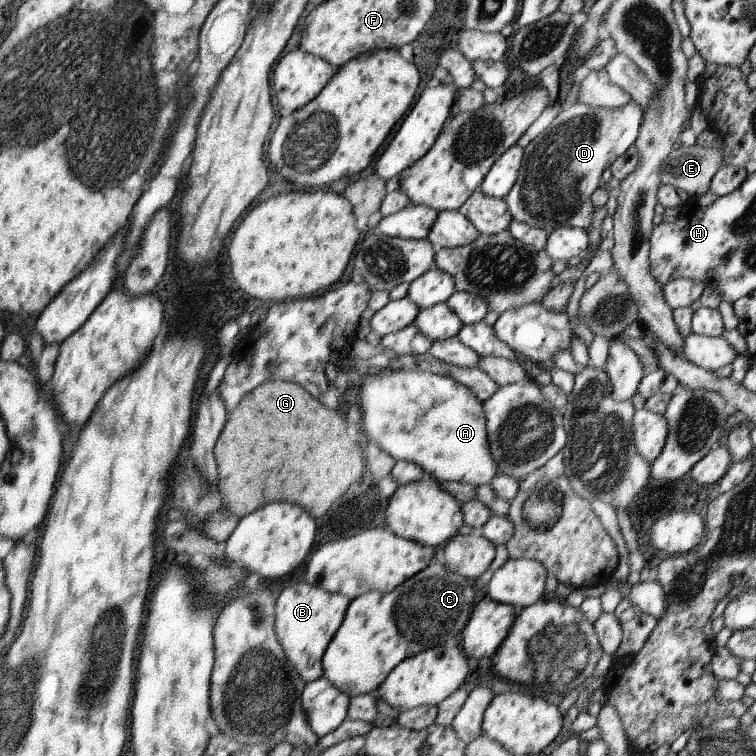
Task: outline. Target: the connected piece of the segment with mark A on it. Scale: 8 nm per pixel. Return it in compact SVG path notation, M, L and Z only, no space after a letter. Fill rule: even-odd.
M386 369L359 381L361 430L366 441L378 444L394 460L417 464L427 476L440 482L491 485L498 476L492 458L483 402L472 389L447 375ZM432 464L432 470L426 466Z

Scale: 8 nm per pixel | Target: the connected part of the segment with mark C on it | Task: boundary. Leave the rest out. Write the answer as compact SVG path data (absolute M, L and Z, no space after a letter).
M433 560L422 572L408 578L393 591L386 594L370 591L352 599L340 628L322 656L323 676L338 690L351 697L375 693L388 674L405 658L416 656L435 646L453 643L456 636L463 632L475 606L474 592L476 590L470 584L477 588L476 583L457 572L449 571Z

